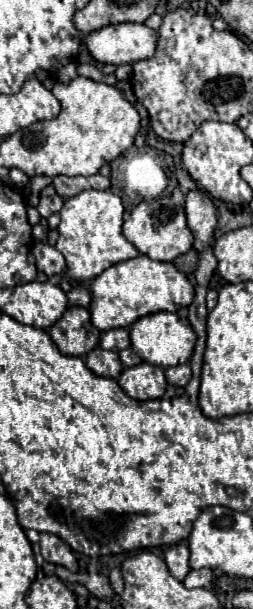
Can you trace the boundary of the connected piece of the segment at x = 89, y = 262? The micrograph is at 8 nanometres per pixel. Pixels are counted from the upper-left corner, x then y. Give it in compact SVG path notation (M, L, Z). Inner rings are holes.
M84 190L64 202L60 210L60 236L56 250L66 258L66 272L70 278L78 282L92 282L112 264L138 256L134 244L130 244L122 234L123 216L124 206L120 196L110 190Z

